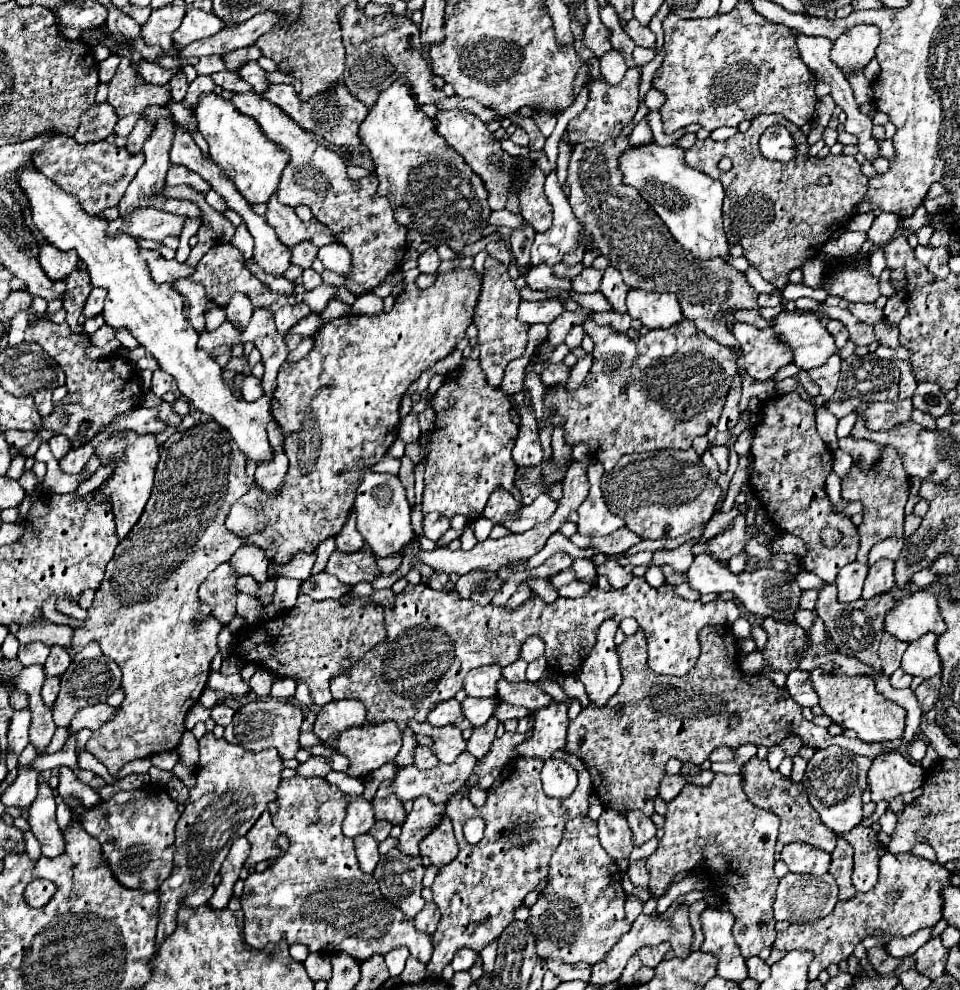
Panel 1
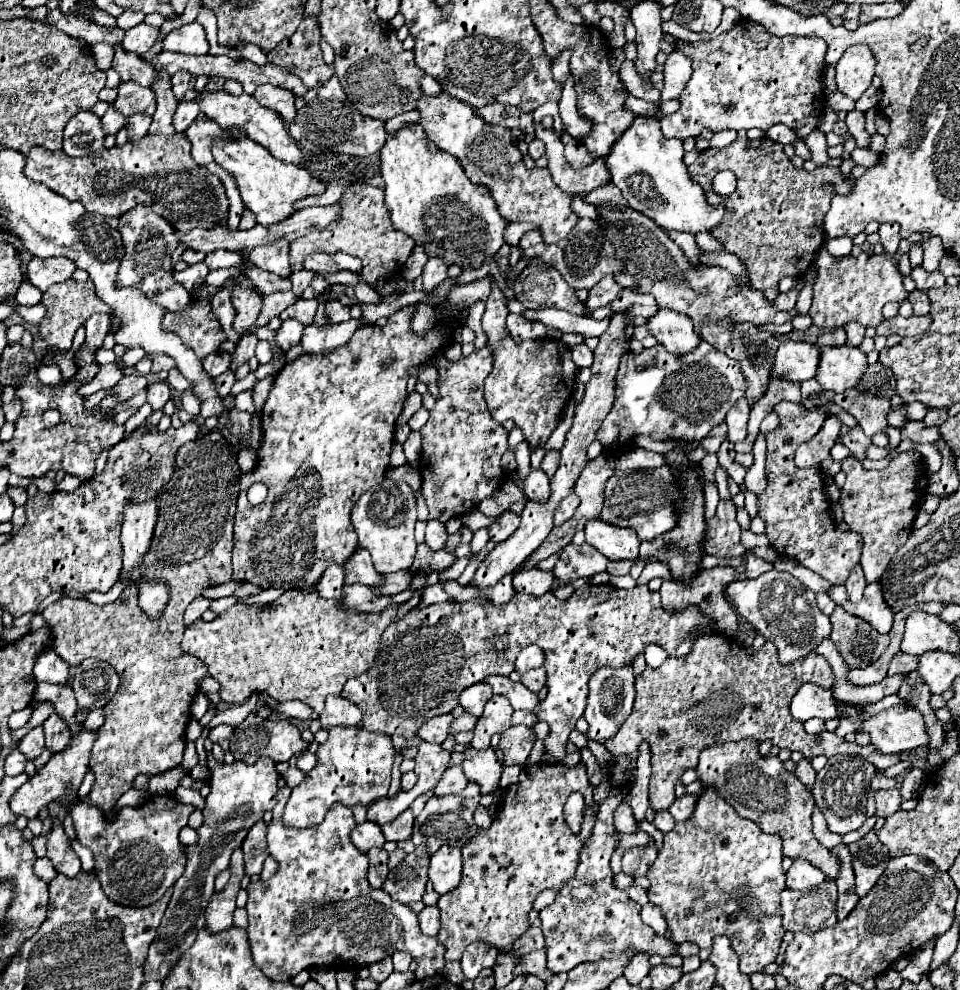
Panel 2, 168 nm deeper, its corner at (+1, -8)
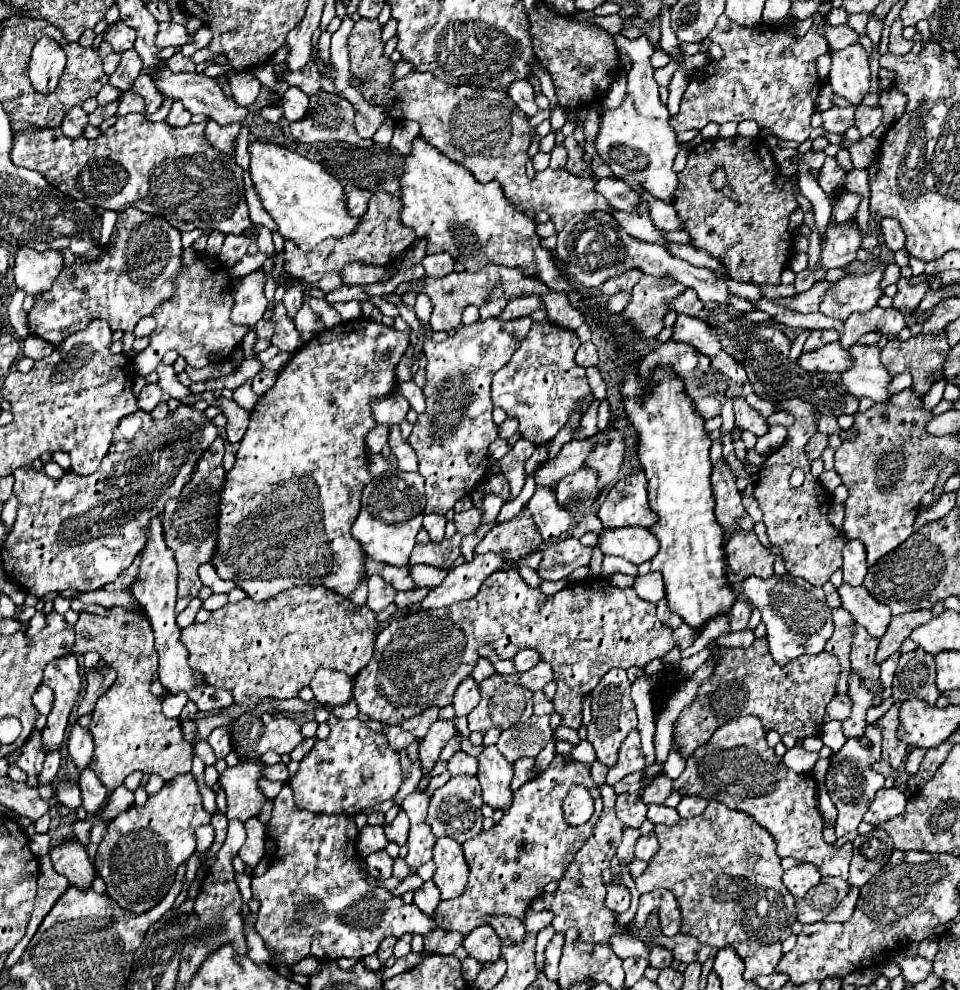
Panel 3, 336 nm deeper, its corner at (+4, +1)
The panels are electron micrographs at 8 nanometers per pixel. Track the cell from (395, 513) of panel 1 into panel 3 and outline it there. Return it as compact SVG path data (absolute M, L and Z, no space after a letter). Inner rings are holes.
M395 471L393 475L381 475L363 489L361 511L351 527L351 533L361 543L365 555L373 561L405 567L409 563L411 549L415 547L415 535L421 529L423 507L423 477L419 473Z

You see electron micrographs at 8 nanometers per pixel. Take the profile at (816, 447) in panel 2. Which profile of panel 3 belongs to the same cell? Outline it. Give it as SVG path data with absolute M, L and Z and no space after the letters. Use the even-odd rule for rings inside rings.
M815 433L809 441L807 441L807 447L805 447L805 455L807 455L807 459L819 459L821 457L821 453L823 453L823 449L827 447L827 439L829 439L829 435L825 435L825 433Z

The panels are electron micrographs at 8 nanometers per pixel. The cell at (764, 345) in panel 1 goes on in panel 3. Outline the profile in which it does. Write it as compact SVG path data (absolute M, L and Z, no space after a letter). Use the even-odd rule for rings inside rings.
M837 341L827 343L815 351L803 351L797 363L805 371L827 371L827 373L841 373L851 367L847 351Z

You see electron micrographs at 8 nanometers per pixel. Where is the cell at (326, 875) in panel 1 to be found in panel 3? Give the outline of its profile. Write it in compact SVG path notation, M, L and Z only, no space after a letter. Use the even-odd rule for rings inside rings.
M283 785L281 793L273 799L273 813L267 825L267 835L275 841L277 851L273 857L271 867L265 875L251 879L251 891L253 899L261 903L257 911L257 923L255 929L265 941L267 951L271 953L271 967L291 967L303 957L311 955L317 959L339 959L339 957L351 957L361 959L365 955L371 955L377 951L379 943L393 935L401 937L405 933L421 933L421 925L417 923L429 923L429 931L423 935L427 937L425 949L427 953L435 955L453 955L453 951L463 943L463 935L459 933L443 933L435 929L435 921L419 911L413 903L407 905L401 897L395 897L387 889L375 887L367 881L363 873L363 861L357 857L355 849L355 835L357 825L355 821L345 815L315 815L311 811L297 809L293 803L293 791L289 785Z

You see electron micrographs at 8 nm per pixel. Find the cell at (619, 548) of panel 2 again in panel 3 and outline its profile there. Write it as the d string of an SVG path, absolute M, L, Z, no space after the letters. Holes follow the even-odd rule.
M643 527L603 529L599 533L597 547L603 555L619 555L635 565L649 561L659 549L655 535Z

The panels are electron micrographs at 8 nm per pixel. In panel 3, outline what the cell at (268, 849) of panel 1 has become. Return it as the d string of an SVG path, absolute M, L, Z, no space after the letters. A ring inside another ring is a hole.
M251 817L245 821L245 829L247 829L247 841L241 847L239 857L243 859L245 865L255 867L265 853L265 839L267 839L265 837L265 825L257 817Z

